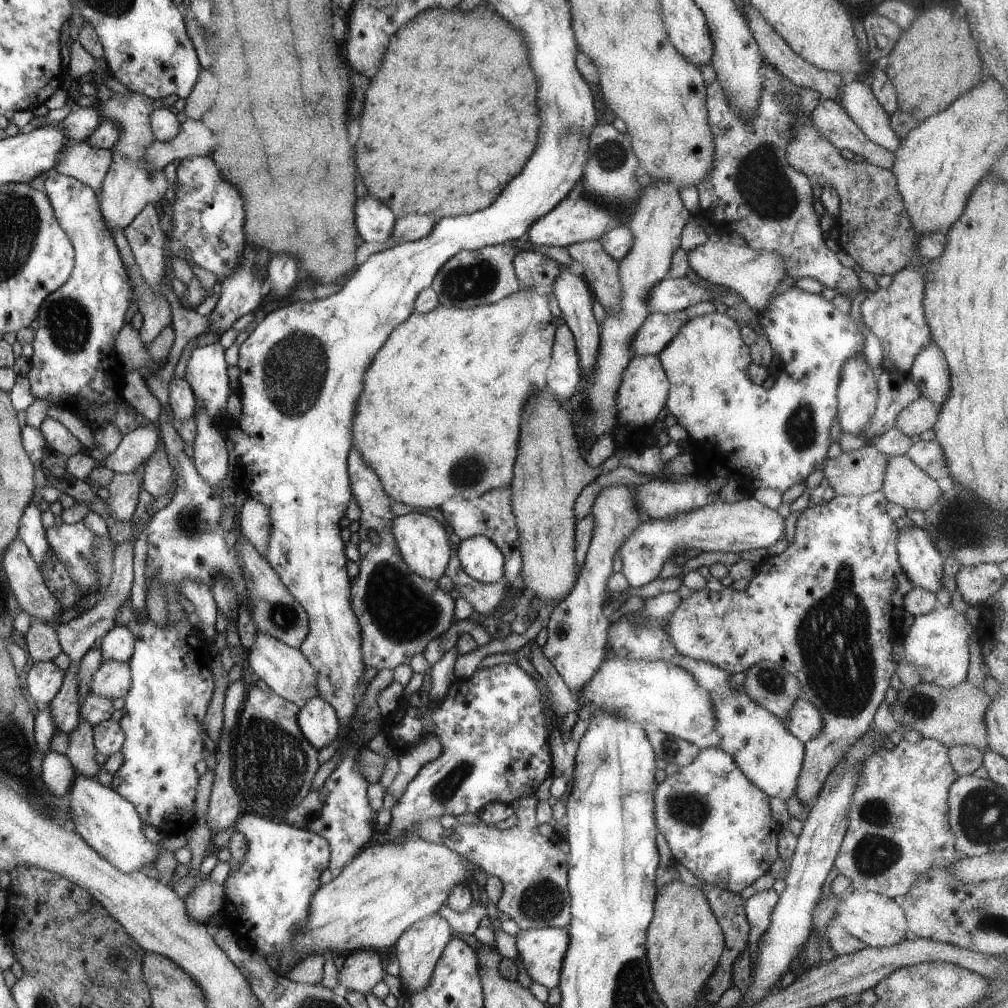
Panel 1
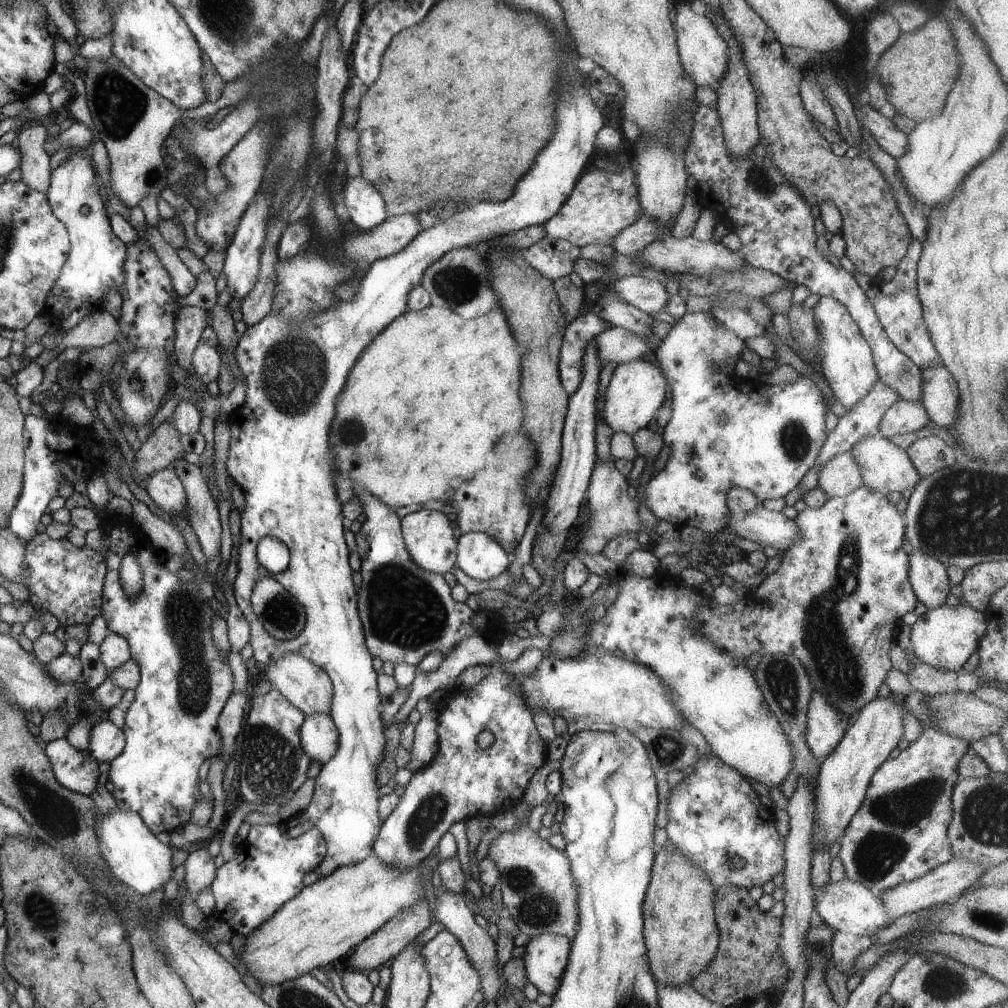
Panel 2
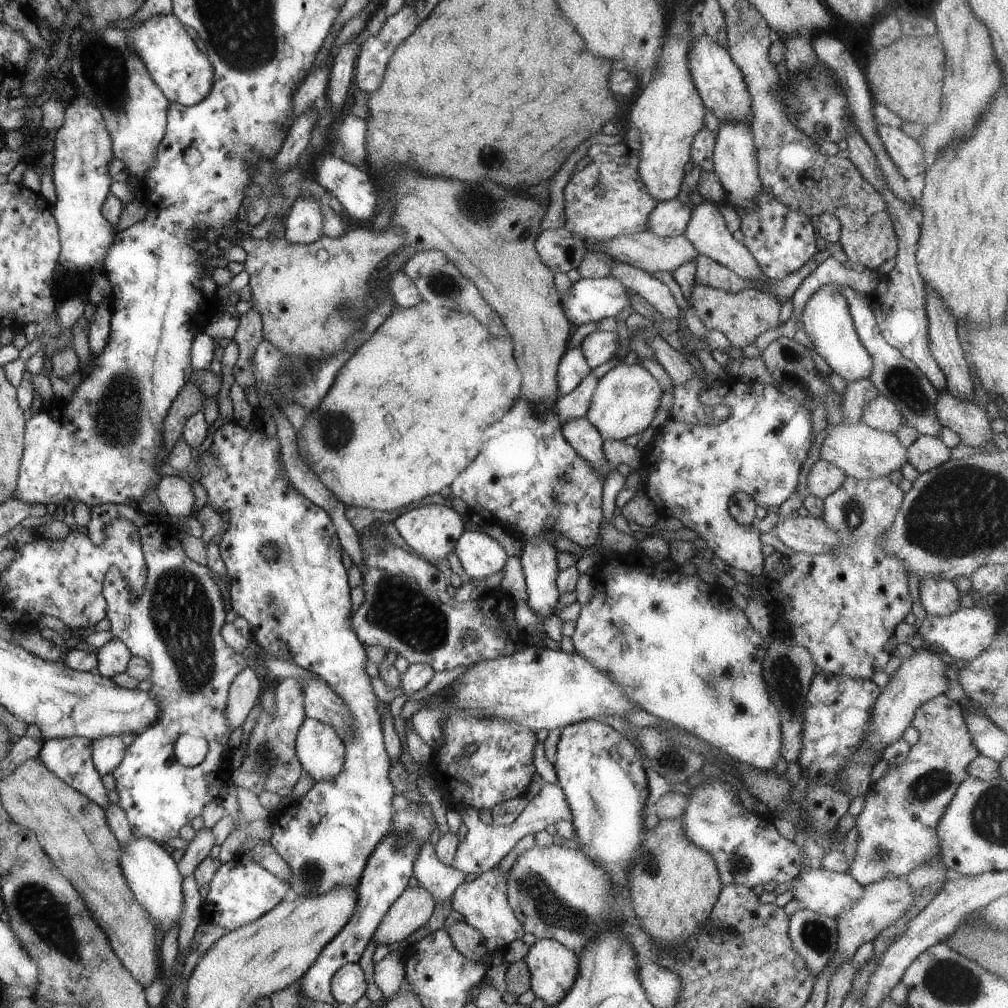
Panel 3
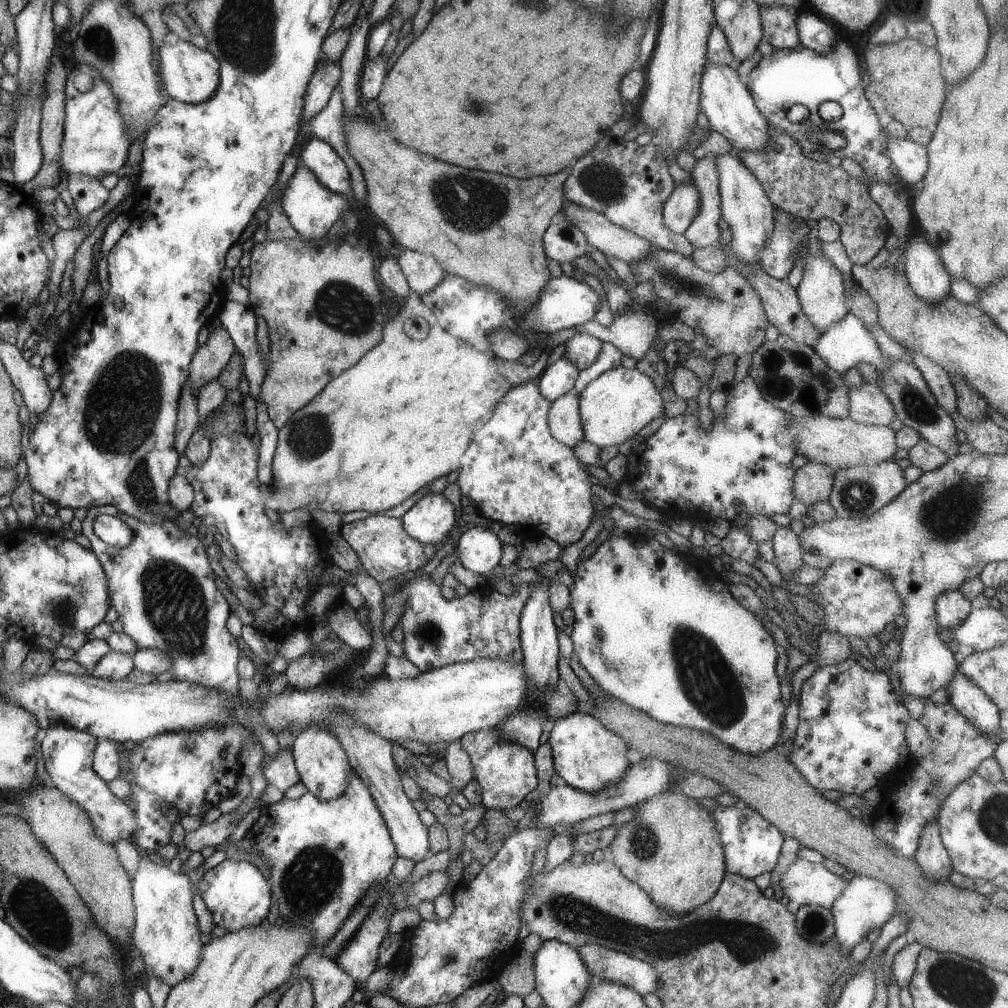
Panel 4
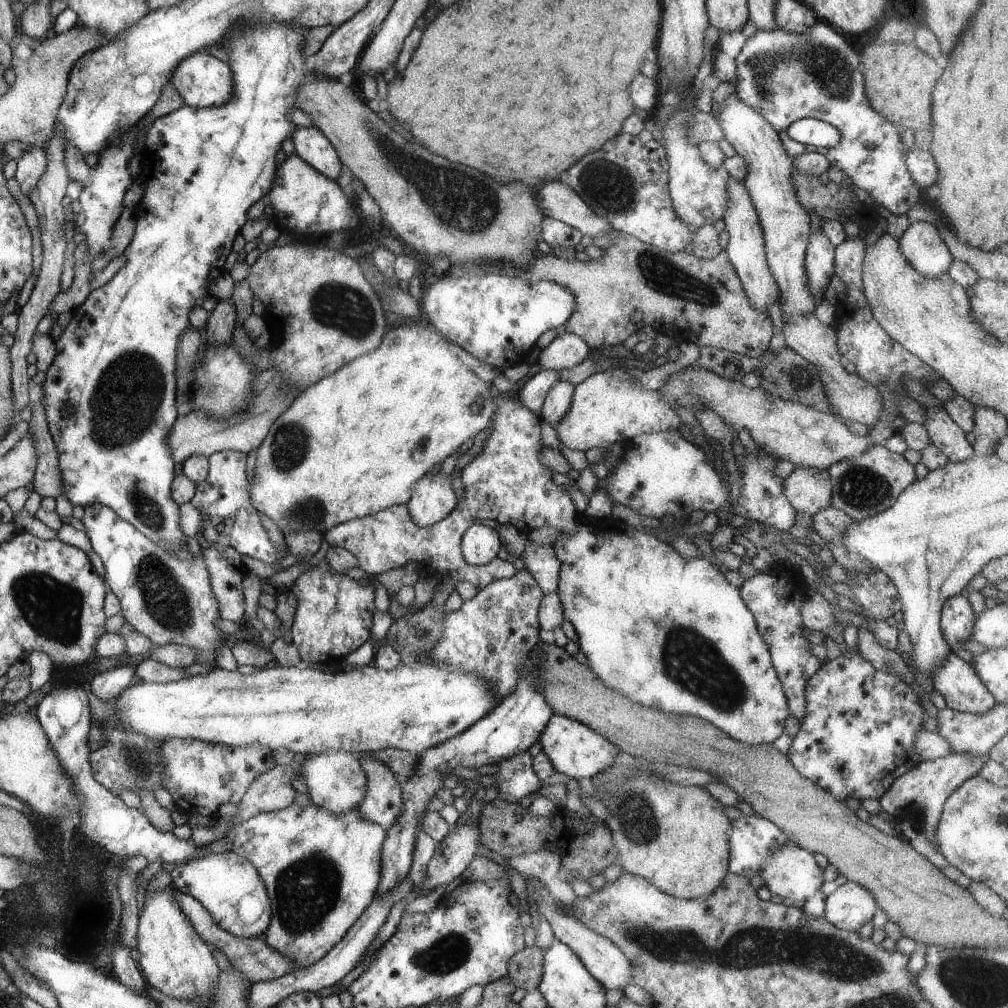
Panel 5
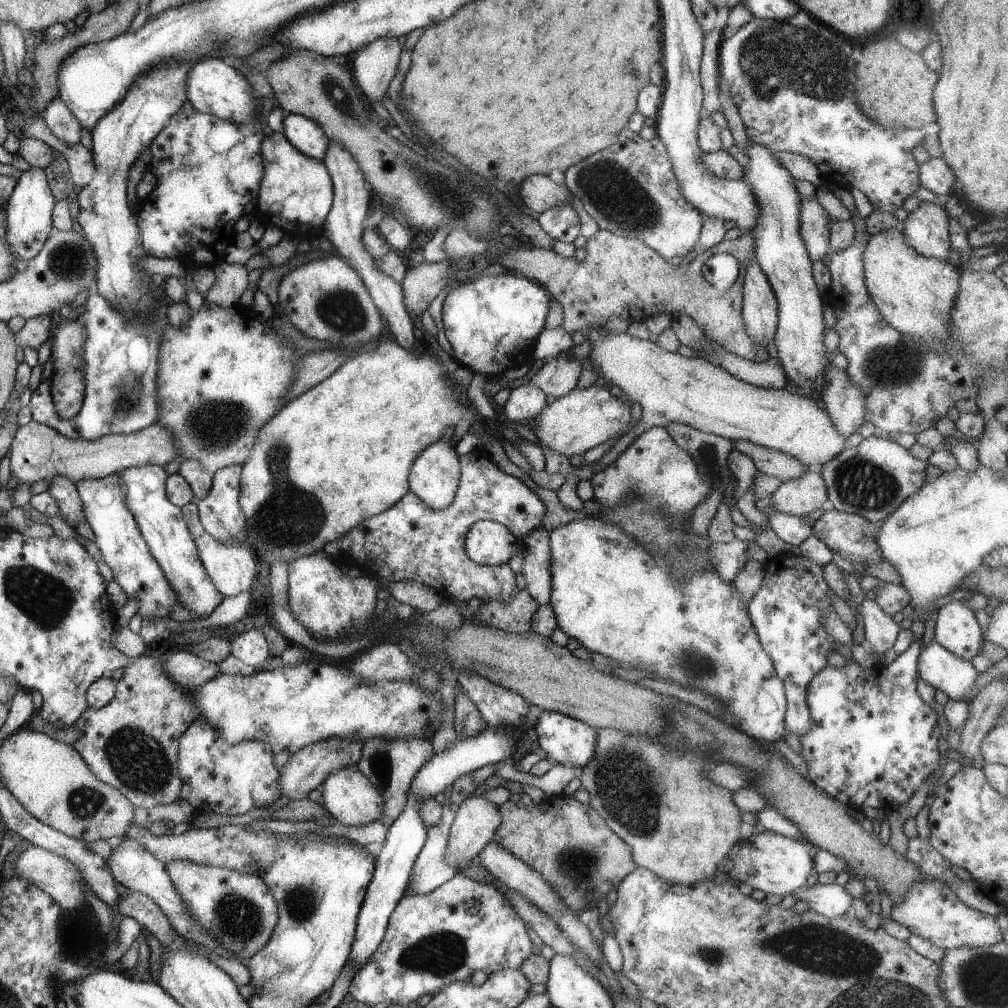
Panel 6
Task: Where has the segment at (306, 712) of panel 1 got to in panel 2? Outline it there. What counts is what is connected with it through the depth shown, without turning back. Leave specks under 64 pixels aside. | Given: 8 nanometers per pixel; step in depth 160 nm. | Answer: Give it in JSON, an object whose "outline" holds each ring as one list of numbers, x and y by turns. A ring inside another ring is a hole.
{"outline":[[316,712,305,716,299,727,299,740,302,750,313,762,324,765,338,750,339,734,330,714]]}

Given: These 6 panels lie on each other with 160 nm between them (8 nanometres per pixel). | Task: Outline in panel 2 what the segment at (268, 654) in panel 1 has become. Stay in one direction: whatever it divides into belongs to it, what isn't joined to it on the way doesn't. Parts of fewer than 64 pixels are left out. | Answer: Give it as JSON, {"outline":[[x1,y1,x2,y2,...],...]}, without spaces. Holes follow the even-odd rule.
{"outline":[[284,654,276,662,262,666,261,669,264,679,272,684,273,689,278,690,292,706,298,708,305,716,311,716,316,712,330,713,333,694,332,680,324,670,318,668,316,664,312,664,308,658,304,658,300,654]]}

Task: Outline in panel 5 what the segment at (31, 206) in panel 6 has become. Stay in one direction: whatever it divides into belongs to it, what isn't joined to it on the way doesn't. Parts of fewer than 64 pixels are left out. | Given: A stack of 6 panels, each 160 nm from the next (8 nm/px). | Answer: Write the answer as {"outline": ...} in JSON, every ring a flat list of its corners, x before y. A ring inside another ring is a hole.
{"outline":[[26,146,24,156,20,156,17,161,17,170,14,179,18,182,22,194,28,194,36,188,36,182,42,178,46,171,45,150,38,146]]}

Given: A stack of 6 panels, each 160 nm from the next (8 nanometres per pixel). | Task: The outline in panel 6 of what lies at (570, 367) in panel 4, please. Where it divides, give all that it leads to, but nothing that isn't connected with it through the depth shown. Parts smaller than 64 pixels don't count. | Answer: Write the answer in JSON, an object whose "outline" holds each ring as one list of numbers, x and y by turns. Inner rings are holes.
{"outline":[[528,383,515,388,505,402,504,414,513,422,534,420,546,406,547,394,536,385]]}

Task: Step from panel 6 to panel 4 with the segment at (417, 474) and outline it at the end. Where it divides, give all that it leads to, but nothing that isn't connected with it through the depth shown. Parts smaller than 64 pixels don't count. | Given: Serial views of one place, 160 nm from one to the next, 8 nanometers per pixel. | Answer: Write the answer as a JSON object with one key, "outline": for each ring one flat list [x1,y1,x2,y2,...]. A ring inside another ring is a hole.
{"outline":[[429,493,422,496,401,519,402,528,410,538,422,544,434,544,438,548,450,537,450,532,457,526,456,510,444,494]]}

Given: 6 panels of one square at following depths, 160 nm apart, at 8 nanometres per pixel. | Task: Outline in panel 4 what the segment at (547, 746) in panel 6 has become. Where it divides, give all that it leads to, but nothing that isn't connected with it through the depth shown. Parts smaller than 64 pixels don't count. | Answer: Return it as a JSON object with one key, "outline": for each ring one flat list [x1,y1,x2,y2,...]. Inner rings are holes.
{"outline":[[578,711,568,714,551,723,549,730,548,743,552,748,553,768,568,786,576,790,588,794,602,792,610,788,610,784,626,778,628,770,632,768,626,756,630,746,591,715,580,714]]}

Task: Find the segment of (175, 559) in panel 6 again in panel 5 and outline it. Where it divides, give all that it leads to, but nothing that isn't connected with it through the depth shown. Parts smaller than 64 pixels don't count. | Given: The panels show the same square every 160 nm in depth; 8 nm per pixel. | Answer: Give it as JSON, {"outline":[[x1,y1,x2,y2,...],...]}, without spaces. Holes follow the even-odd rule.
{"outline":[[276,20,272,22,254,22,242,24,240,31,236,30,230,34,226,40,224,48,228,55,228,66,232,70,232,76,235,80,235,89,232,90,232,98,222,104,222,106,211,108,188,108,186,105,178,110,171,112,162,118,152,122,146,134,145,153,142,155,141,172,138,174,138,182,144,188,144,196,138,206,133,208,136,216,136,229,132,236,132,241,124,250,126,262,111,280,102,288,90,292,86,301,78,308,71,311,72,320,70,324,62,330,62,334,54,339,56,348,56,359,46,372,46,380,42,384,44,390,44,410,46,410,46,421,48,429,52,436,55,448,58,452,58,466,64,482,64,496,72,502,72,506,86,506,92,502,98,502,102,506,111,507,116,511,120,518,126,519,138,531,142,531,152,542,172,550,178,558,188,558,190,552,186,548,186,535,180,530,180,511,179,504,172,499,171,486,175,481,176,466,172,459,172,448,168,446,168,436,172,432,178,420,178,356,180,346,180,336,191,325,191,314,194,306,202,306,207,296,212,296,209,289,210,282,215,278,224,275,224,264,226,258,232,250,232,240,240,234,240,228,248,220,248,208,262,200,270,193,276,180,276,168,278,160,276,155,282,150,283,142,294,134,296,126,288,120,288,110,296,109,296,94,298,88,306,82,306,76,312,72,311,63,304,58,302,46,306,44,304,34,308,28,302,26,286,26]]}

